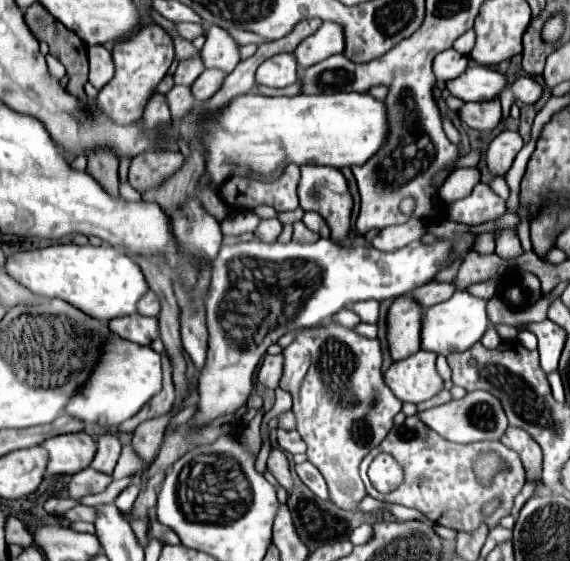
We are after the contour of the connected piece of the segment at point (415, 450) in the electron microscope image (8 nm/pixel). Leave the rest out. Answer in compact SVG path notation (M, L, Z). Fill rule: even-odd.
M406 417L406 421L402 425L394 427L386 435L386 439L364 457L364 461L360 463L360 477L362 477L362 481L366 485L366 493L370 497L386 501L386 503L414 507L420 513L424 513L430 521L434 521L436 525L444 525L444 527L450 527L456 531L474 531L482 523L486 523L490 529L496 527L498 519L502 519L510 513L514 497L520 493L522 485L526 483L526 471L524 471L524 465L522 465L518 453L508 449L500 441L480 441L480 443L468 443L468 445L450 443L450 441L442 439L436 431L426 427L418 417ZM488 449L502 455L506 459L506 463L510 465L510 471L496 475L492 487L484 489L484 487L480 487L480 483L474 477L472 461L476 459L476 455L480 451L488 451ZM380 453L390 453L404 471L402 485L398 487L398 491L388 493L388 495L378 493L366 475L370 461ZM418 477L424 477L424 483L420 483ZM492 499L500 499L500 507L492 515L486 517L482 513L482 507L486 503L490 503Z

